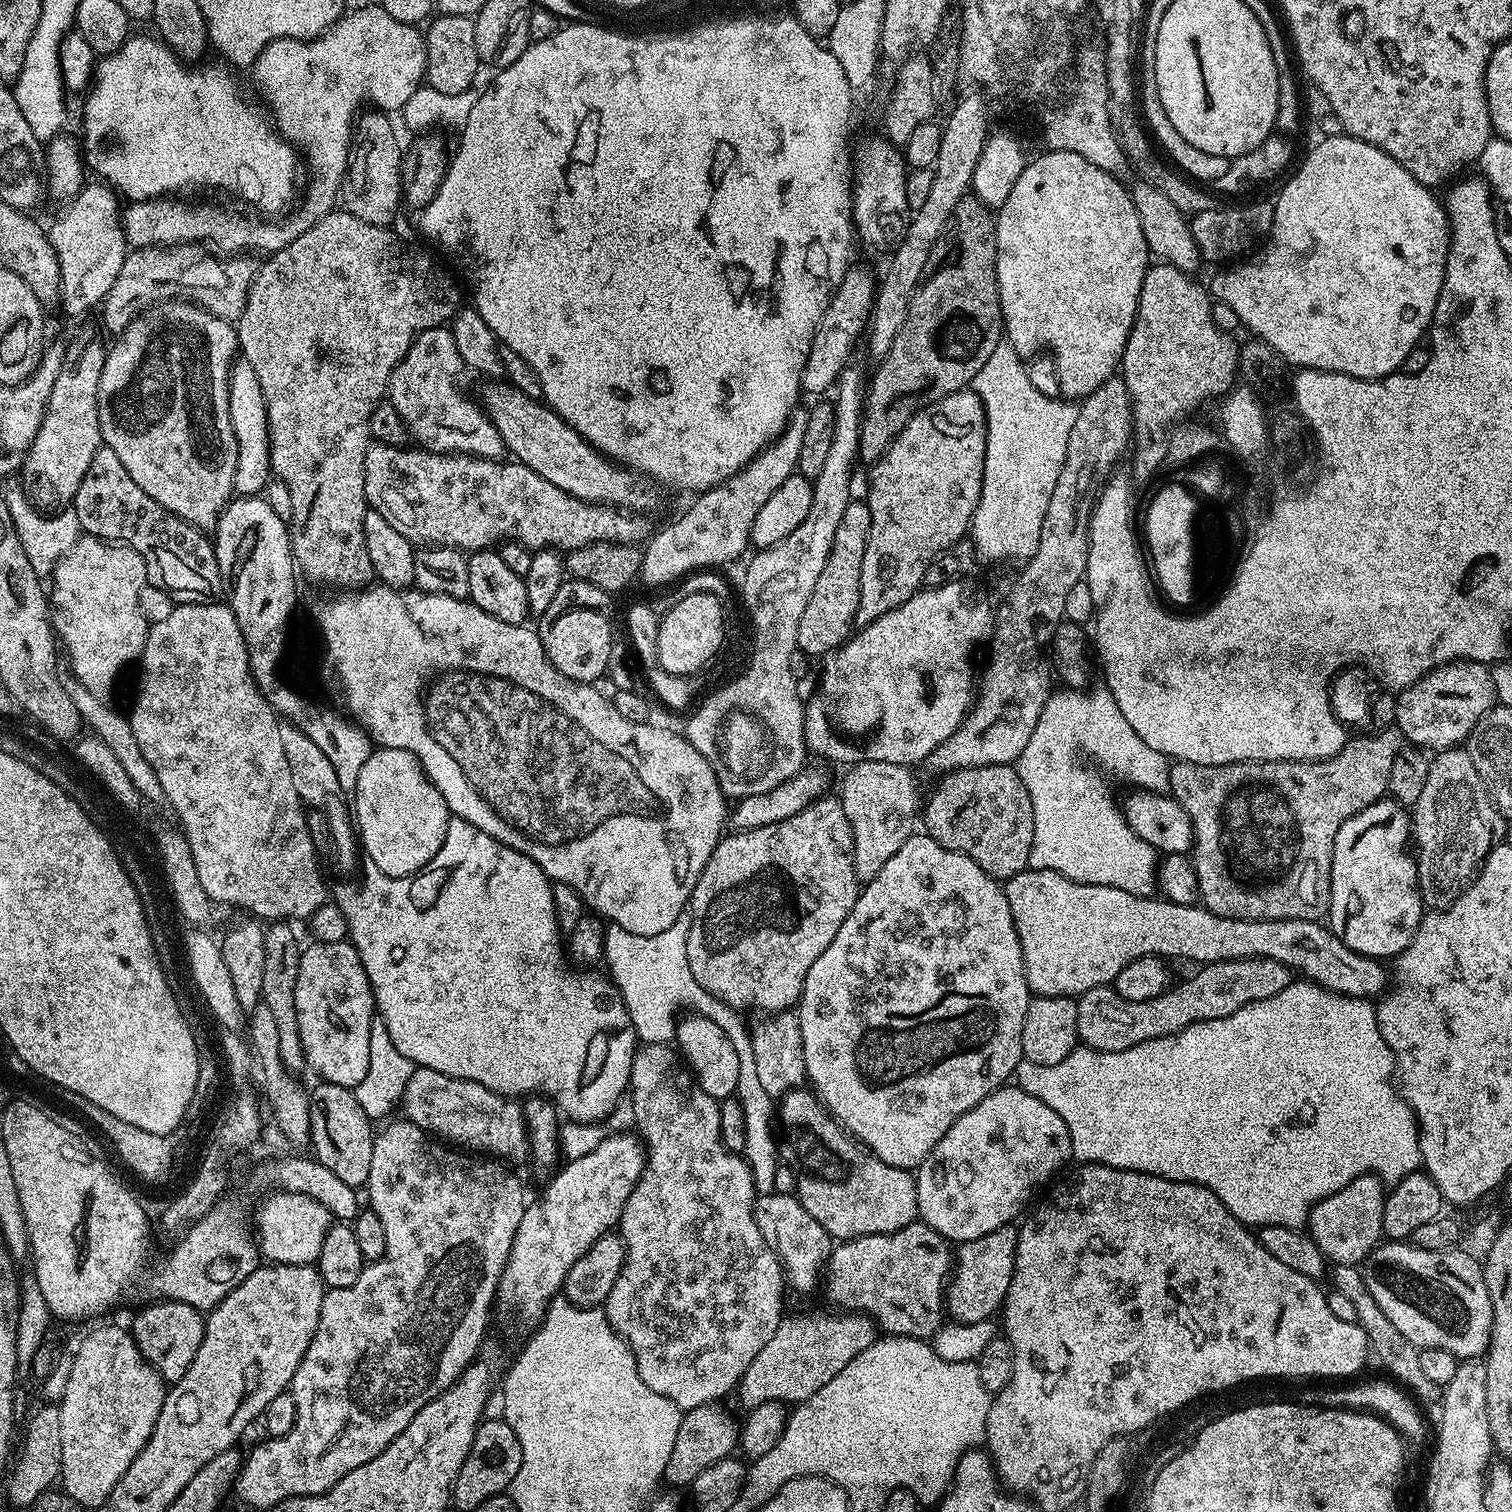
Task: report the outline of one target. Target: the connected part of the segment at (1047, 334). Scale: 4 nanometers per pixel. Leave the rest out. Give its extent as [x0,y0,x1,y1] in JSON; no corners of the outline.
[995,151,1150,398]

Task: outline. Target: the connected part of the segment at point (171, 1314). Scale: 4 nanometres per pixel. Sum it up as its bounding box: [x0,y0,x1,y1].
[130,1300,206,1382]

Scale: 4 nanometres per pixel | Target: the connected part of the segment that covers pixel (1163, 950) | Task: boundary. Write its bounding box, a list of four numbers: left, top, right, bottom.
[1002,867,1390,1000]

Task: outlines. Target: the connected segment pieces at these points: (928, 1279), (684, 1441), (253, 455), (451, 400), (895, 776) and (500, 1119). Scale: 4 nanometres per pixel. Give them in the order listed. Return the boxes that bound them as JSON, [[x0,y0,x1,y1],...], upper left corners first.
[[822,1222,954,1341],[663,1404,740,1489],[228,358,272,497],[387,326,506,460],[838,760,918,882],[400,1066,529,1160]]

